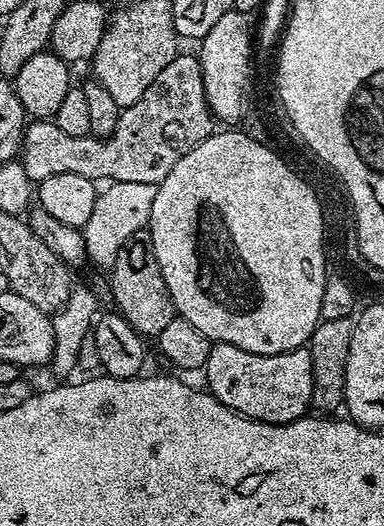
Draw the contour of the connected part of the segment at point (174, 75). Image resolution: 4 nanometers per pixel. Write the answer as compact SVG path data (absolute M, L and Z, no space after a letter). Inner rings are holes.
M180 51L162 67L138 103L121 108L118 127L111 135L106 138L66 135L55 120L32 119L27 122L18 160L32 183L50 179L50 175L86 175L86 179L97 183L121 181L157 186L174 171L174 163L182 155L198 147L213 132L214 118L202 87L199 56L191 57Z

